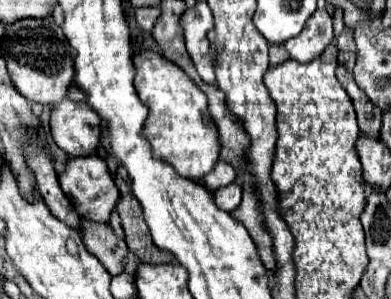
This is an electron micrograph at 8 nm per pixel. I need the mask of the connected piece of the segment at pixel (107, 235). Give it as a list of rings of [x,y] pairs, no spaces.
[[[83,219],[83,241],[111,275],[119,275],[125,271],[123,263],[129,255],[127,243],[117,237],[109,225]]]

